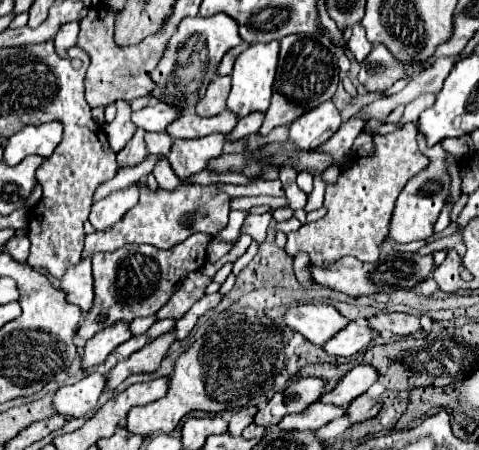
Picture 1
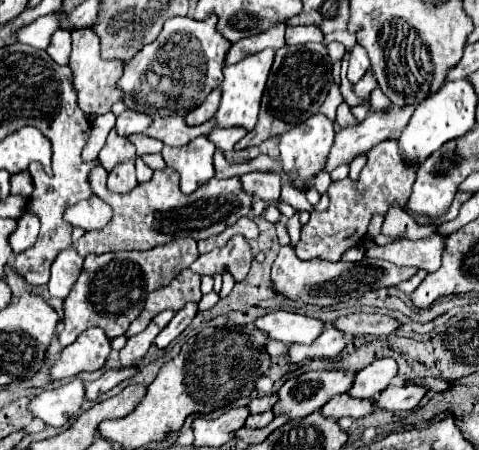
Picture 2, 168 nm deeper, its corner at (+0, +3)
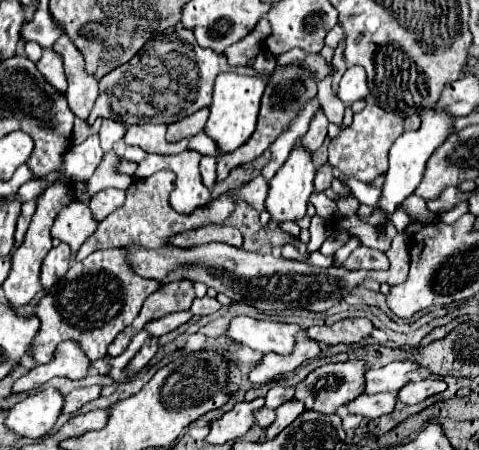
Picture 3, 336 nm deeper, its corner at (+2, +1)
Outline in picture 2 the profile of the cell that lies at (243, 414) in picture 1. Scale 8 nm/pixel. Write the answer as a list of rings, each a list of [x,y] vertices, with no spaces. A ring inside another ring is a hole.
[[[269,395],[269,397],[255,397],[255,399],[251,399],[251,403],[249,403],[249,413],[255,415],[255,413],[269,411],[275,403],[277,403],[277,395]]]

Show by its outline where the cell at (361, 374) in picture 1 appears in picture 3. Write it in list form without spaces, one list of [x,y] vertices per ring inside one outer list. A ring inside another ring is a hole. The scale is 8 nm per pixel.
[[[393,361],[385,367],[379,367],[379,369],[369,369],[367,371],[367,387],[365,391],[367,393],[383,393],[383,391],[389,391],[389,393],[397,393],[401,387],[405,387],[411,379],[409,379],[409,373],[417,371],[419,365],[413,363],[413,361]]]

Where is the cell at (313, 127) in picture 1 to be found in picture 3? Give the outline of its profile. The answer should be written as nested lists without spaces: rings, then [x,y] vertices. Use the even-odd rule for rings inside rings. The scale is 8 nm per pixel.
[[[299,143],[291,151],[289,159],[271,179],[265,209],[271,215],[271,223],[281,225],[283,221],[299,221],[305,217],[307,201],[313,193],[315,167],[311,153],[307,153]]]

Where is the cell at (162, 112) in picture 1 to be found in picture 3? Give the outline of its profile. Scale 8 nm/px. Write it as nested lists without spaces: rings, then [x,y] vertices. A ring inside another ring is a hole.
[[[103,119],[101,129],[99,129],[101,149],[103,149],[103,151],[111,151],[113,145],[115,145],[117,141],[121,141],[121,133],[125,133],[125,127],[123,127],[123,125],[117,125],[117,121]]]

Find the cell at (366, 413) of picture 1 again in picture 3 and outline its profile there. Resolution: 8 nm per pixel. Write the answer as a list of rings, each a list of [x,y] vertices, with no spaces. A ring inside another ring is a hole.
[[[421,379],[421,381],[409,383],[401,389],[399,391],[399,401],[405,403],[405,405],[415,405],[415,403],[425,401],[431,395],[443,393],[445,389],[447,389],[447,383],[441,381],[441,379]]]

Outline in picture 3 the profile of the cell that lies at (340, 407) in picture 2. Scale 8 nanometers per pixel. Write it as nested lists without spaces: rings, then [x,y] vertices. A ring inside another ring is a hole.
[[[363,393],[361,397],[357,397],[357,401],[349,403],[351,413],[363,415],[367,419],[377,419],[381,415],[393,413],[395,407],[397,407],[397,395],[395,393],[377,393],[377,395]]]

